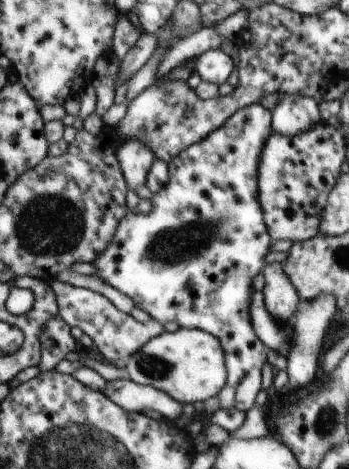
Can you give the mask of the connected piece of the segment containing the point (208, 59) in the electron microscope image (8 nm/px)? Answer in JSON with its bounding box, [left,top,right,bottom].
[193,49,235,87]

